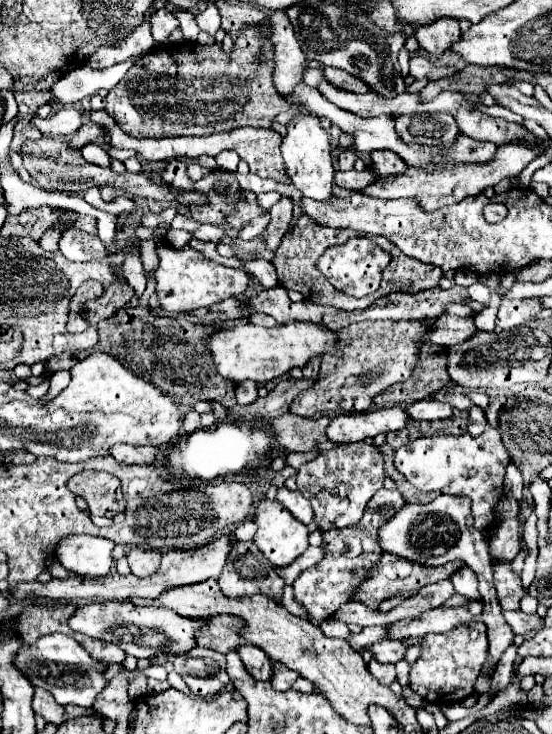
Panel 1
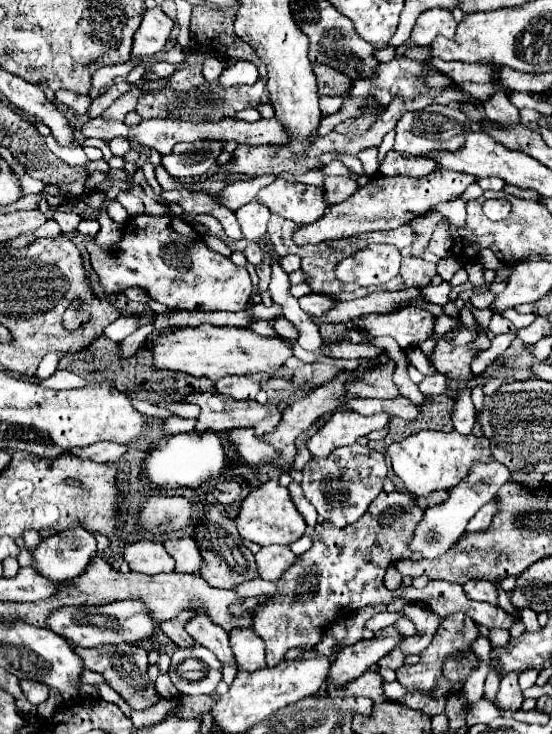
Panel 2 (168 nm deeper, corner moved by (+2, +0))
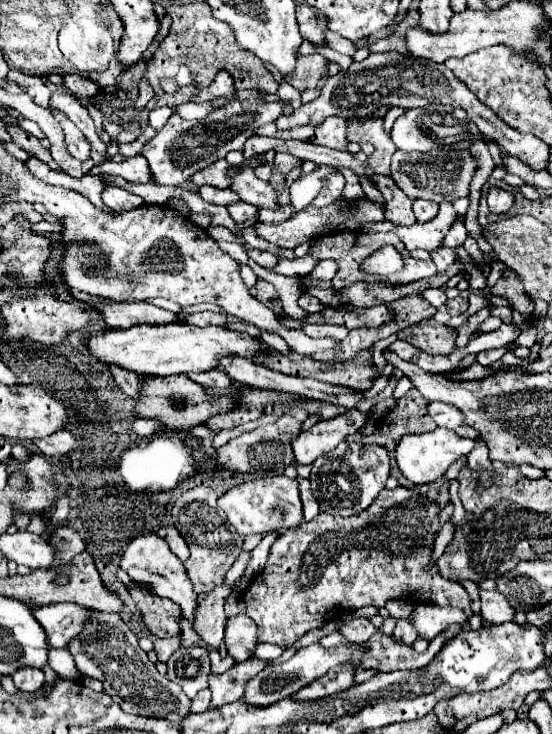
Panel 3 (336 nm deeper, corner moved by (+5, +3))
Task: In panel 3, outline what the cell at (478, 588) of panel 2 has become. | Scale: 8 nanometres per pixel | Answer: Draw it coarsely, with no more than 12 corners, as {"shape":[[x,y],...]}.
{"shape":[[479,590],[489,624],[515,622],[515,608],[495,590]]}

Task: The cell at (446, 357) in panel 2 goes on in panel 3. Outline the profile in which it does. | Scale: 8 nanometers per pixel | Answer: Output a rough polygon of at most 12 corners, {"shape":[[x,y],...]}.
{"shape":[[433,318],[397,338],[429,354],[451,354],[455,332]]}

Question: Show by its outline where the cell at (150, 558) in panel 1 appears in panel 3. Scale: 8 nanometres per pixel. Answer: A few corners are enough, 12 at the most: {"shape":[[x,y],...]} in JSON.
{"shape":[[157,534],[137,536],[121,556],[135,584],[195,620],[193,584]]}

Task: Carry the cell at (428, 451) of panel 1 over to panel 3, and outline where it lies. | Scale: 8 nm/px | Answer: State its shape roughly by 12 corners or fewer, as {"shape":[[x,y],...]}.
{"shape":[[449,428],[403,436],[397,464],[413,484],[441,478],[473,440]]}

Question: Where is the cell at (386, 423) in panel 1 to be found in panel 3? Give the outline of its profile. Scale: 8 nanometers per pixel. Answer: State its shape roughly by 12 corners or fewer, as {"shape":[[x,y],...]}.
{"shape":[[347,410],[293,442],[297,464],[313,464],[369,420]]}

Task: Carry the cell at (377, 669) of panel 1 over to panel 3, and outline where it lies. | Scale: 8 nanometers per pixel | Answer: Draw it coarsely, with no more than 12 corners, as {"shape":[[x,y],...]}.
{"shape":[[411,618],[399,620],[393,636],[405,644],[417,640]]}

